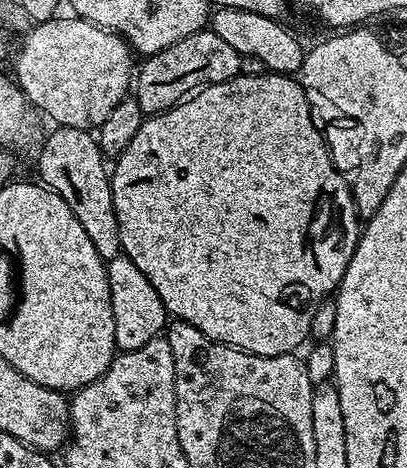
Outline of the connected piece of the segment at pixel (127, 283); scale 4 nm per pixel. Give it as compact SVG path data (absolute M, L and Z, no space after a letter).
M119 255L107 261L108 281L110 282L110 306L114 310L114 338L117 349L127 354L146 346L146 342L157 339L165 331L170 317L158 290L150 286L150 278L130 262L126 255Z

